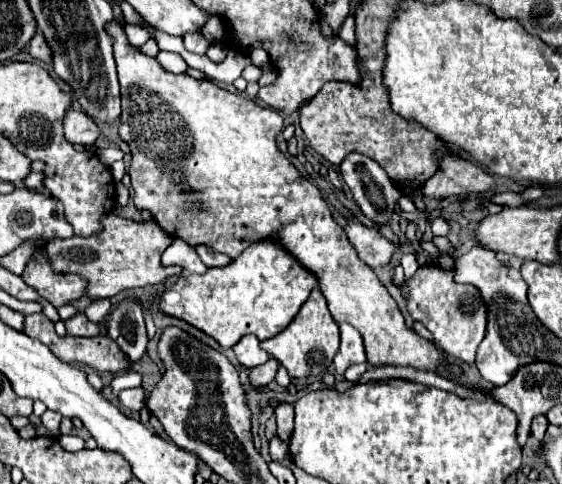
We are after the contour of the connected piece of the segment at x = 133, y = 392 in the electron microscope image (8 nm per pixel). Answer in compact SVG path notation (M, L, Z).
M136 387L136 389L124 389L124 391L120 391L120 401L124 403L124 407L134 409L134 411L140 411L140 409L144 407L146 393L144 393L142 387Z

